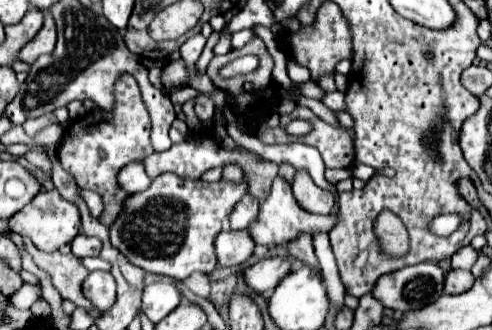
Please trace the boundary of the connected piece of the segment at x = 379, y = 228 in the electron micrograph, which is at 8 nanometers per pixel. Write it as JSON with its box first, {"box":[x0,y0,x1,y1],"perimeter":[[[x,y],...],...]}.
{"box":[376,211,408,255],"perimeter":[[[382,211],[376,219],[376,235],[380,239],[380,245],[384,251],[388,251],[390,255],[404,255],[408,251],[408,233],[404,223],[390,211]]]}

